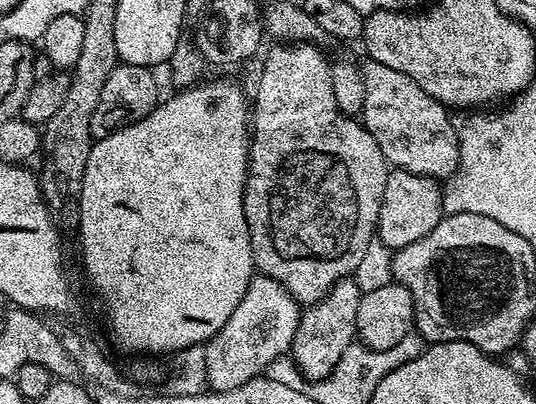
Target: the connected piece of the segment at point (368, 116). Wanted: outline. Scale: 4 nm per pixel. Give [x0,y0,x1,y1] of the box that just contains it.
[362,59,460,178]

